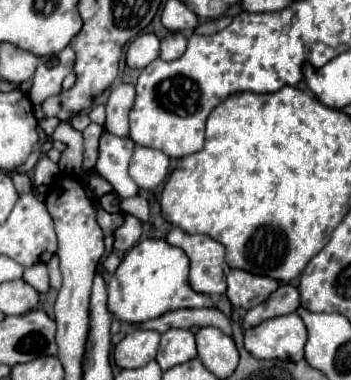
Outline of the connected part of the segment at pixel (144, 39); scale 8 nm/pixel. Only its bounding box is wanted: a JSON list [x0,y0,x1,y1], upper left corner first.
[127,33,159,69]

